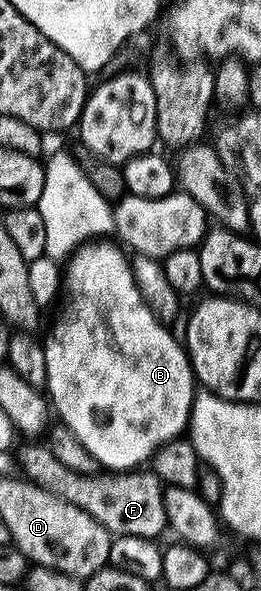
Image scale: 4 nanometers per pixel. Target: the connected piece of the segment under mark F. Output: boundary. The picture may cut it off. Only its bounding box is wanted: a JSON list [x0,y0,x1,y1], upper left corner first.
[16,442,168,540]

